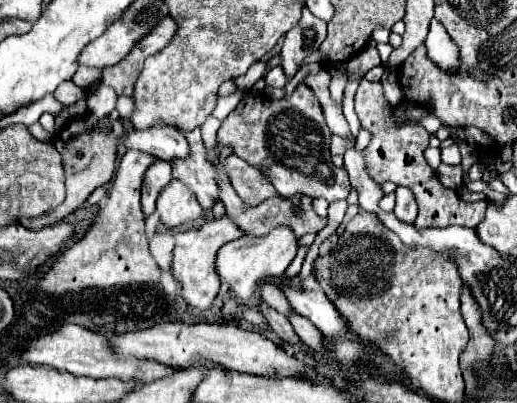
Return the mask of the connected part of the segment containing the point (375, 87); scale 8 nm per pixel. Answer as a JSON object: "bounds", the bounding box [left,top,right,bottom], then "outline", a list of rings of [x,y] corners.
{"bounds":[354,80,486,228],"outline":[[[362,80],[354,96],[354,108],[360,118],[362,128],[366,128],[372,134],[370,144],[364,148],[366,170],[370,178],[376,178],[376,182],[390,180],[398,186],[410,188],[418,204],[416,224],[420,228],[422,226],[438,228],[438,226],[454,226],[454,224],[478,226],[478,222],[482,222],[482,214],[486,212],[486,202],[464,202],[454,190],[448,190],[438,182],[436,172],[424,160],[424,150],[428,148],[430,134],[424,130],[420,122],[396,124],[392,120],[396,108],[384,98],[380,82]]]}

